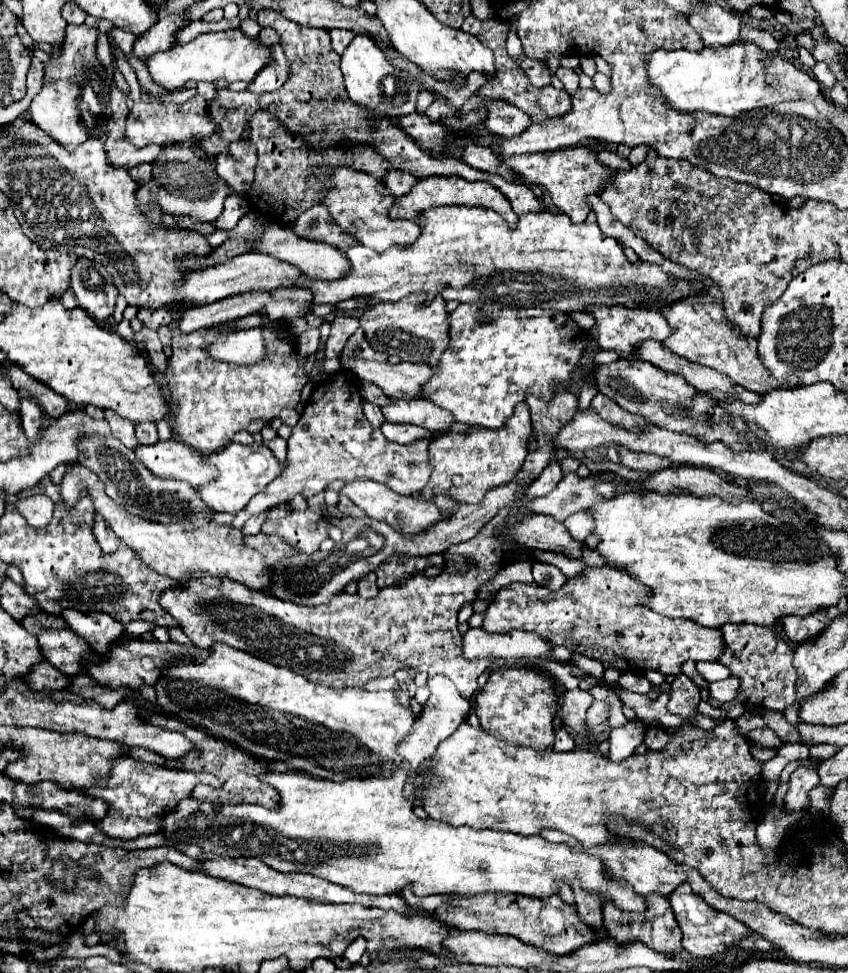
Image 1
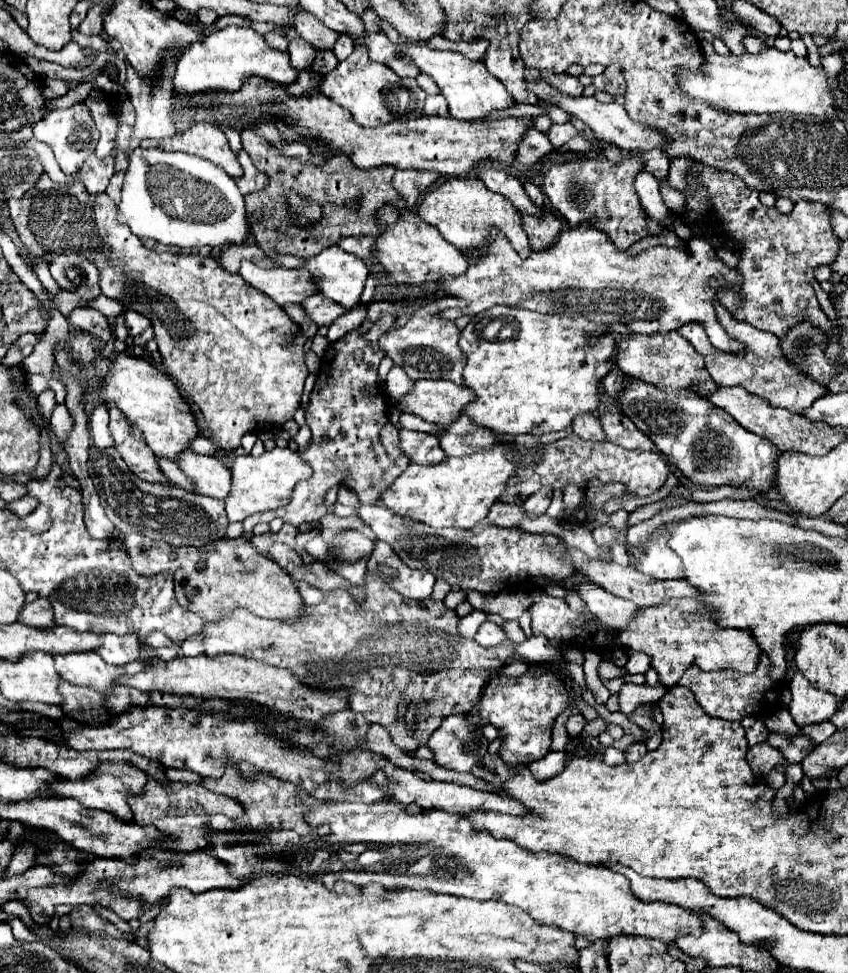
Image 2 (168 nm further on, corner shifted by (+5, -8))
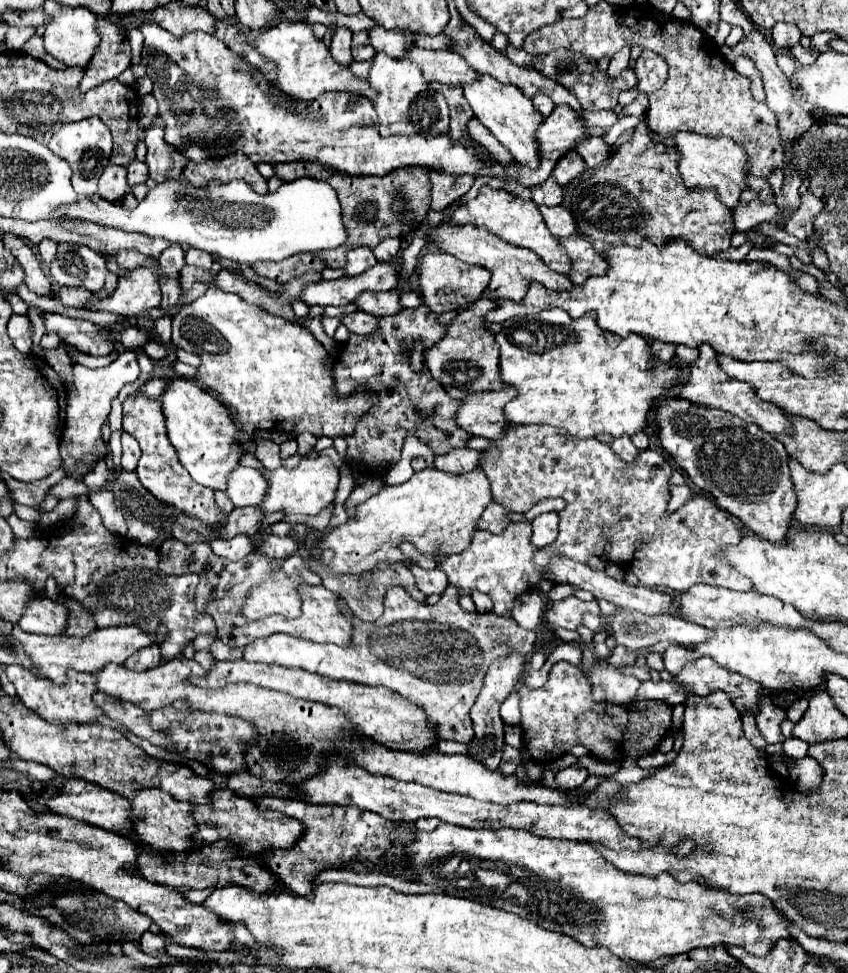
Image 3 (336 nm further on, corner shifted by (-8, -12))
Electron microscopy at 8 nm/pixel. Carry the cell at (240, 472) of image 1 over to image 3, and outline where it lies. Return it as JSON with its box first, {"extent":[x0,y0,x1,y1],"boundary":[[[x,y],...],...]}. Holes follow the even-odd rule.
{"extent":[260,456,338,516],"boundary":[[[314,456],[314,458],[302,458],[296,468],[276,468],[268,472],[268,490],[260,504],[260,510],[264,516],[274,512],[290,514],[304,514],[304,516],[316,516],[322,508],[334,502],[334,494],[338,488],[338,468],[330,462],[326,456]]]}

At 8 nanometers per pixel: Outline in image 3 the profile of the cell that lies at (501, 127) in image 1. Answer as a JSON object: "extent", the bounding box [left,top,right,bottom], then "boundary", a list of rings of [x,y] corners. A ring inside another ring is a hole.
{"extent":[552,152,586,186],"boundary":[[[566,152],[556,162],[556,166],[552,170],[552,176],[560,186],[564,186],[564,184],[570,184],[576,176],[580,176],[584,172],[584,168],[586,168],[586,164],[576,152]]]}

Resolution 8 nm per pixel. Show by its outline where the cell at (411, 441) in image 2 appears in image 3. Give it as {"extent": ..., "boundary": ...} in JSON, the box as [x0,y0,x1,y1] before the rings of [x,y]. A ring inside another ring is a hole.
{"extent":[434,448,480,474],"boundary":[[[456,448],[448,454],[436,454],[434,468],[448,472],[448,474],[462,474],[462,472],[474,470],[478,466],[476,458],[480,458],[480,452],[470,450],[470,448]]]}

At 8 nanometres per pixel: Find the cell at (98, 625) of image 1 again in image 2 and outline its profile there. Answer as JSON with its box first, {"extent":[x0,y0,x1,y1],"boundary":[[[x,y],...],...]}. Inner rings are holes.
{"extent":[95,634,141,664],"boundary":[[[103,634],[103,644],[99,650],[95,650],[105,662],[109,664],[127,664],[127,662],[135,662],[139,660],[139,652],[141,652],[141,640],[135,634],[125,634],[125,636],[117,636],[117,634]]]}

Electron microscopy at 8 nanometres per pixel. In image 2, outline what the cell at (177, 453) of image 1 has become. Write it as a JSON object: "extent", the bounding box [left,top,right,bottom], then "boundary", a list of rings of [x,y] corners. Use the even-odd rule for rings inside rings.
{"extent":[179,450,231,498],"boundary":[[[187,450],[179,458],[179,468],[195,482],[195,490],[201,496],[227,498],[231,492],[231,470],[217,458],[199,456]]]}

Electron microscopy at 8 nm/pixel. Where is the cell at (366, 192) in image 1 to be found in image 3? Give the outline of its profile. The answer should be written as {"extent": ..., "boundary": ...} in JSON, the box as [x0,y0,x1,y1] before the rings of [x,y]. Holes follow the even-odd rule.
{"extent":[418,250,488,312],"boundary":[[[432,250],[424,256],[420,256],[418,260],[418,284],[420,284],[420,292],[424,298],[424,304],[434,312],[450,312],[450,310],[460,310],[464,304],[472,304],[476,302],[486,286],[488,286],[488,270],[484,270],[482,266],[472,266],[466,262],[460,262],[456,256],[442,252],[442,250]]]}

